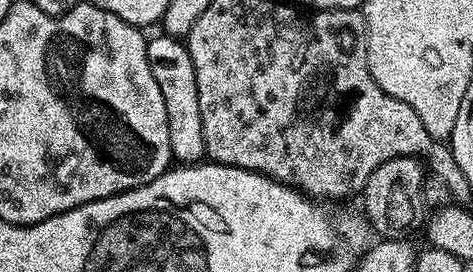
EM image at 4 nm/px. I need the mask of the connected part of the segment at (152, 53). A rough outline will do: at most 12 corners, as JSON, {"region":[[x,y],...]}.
{"region":[[174,36],[146,41],[168,110],[170,155],[206,156],[196,66]]}

